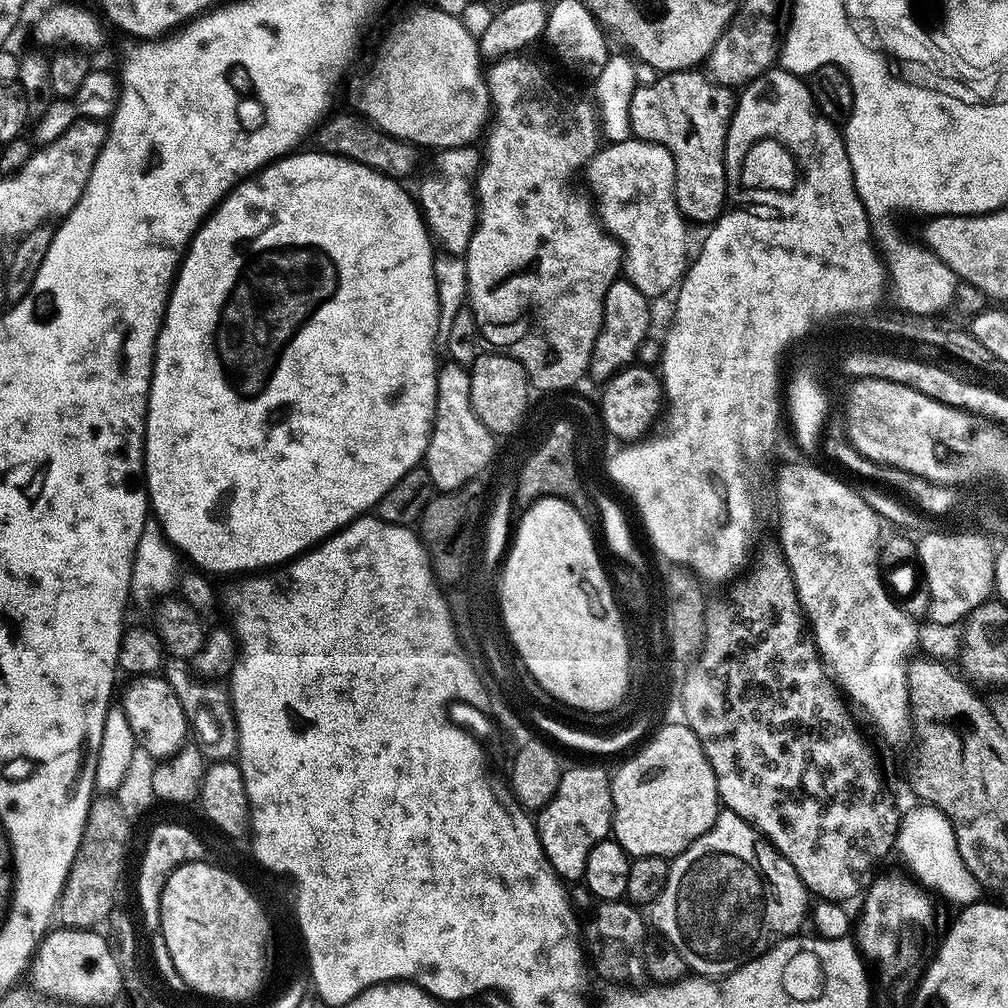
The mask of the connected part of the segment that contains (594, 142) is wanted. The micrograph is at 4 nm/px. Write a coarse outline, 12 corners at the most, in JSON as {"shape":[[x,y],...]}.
{"shape":[[487,65],[463,257],[529,385],[585,379],[624,249],[587,191],[591,99]]}

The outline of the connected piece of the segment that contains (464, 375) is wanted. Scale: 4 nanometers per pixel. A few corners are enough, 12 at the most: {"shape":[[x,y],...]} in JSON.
{"shape":[[469,369],[436,370],[422,461],[452,492],[484,468],[496,437],[472,409]]}

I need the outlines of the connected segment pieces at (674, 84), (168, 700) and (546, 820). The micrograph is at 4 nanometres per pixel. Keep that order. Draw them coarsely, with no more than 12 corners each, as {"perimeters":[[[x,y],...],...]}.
{"perimeters":[[[665,72],[630,102],[635,139],[670,150],[676,204],[708,226],[728,199],[734,92]],[[163,675],[137,676],[122,707],[157,761],[184,747],[190,725]],[[565,767],[534,823],[561,880],[612,831],[609,769]]]}

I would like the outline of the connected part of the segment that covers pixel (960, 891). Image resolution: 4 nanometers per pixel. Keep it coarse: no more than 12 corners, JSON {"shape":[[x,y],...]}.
{"shape":[[921,803],[899,817],[895,851],[955,906],[982,889],[951,822]]}

